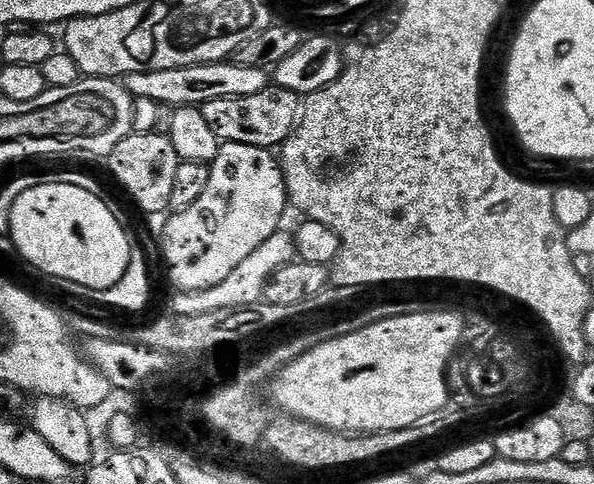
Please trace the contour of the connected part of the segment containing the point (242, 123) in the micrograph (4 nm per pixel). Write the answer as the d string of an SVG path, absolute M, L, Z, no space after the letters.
M273 84L267 89L258 91L258 95L238 95L230 99L210 99L210 103L199 106L202 111L202 119L214 131L214 135L222 143L233 141L234 143L246 143L250 147L275 150L284 144L284 140L292 136L296 129L296 123L300 120L301 94L294 91L286 91L282 86Z

